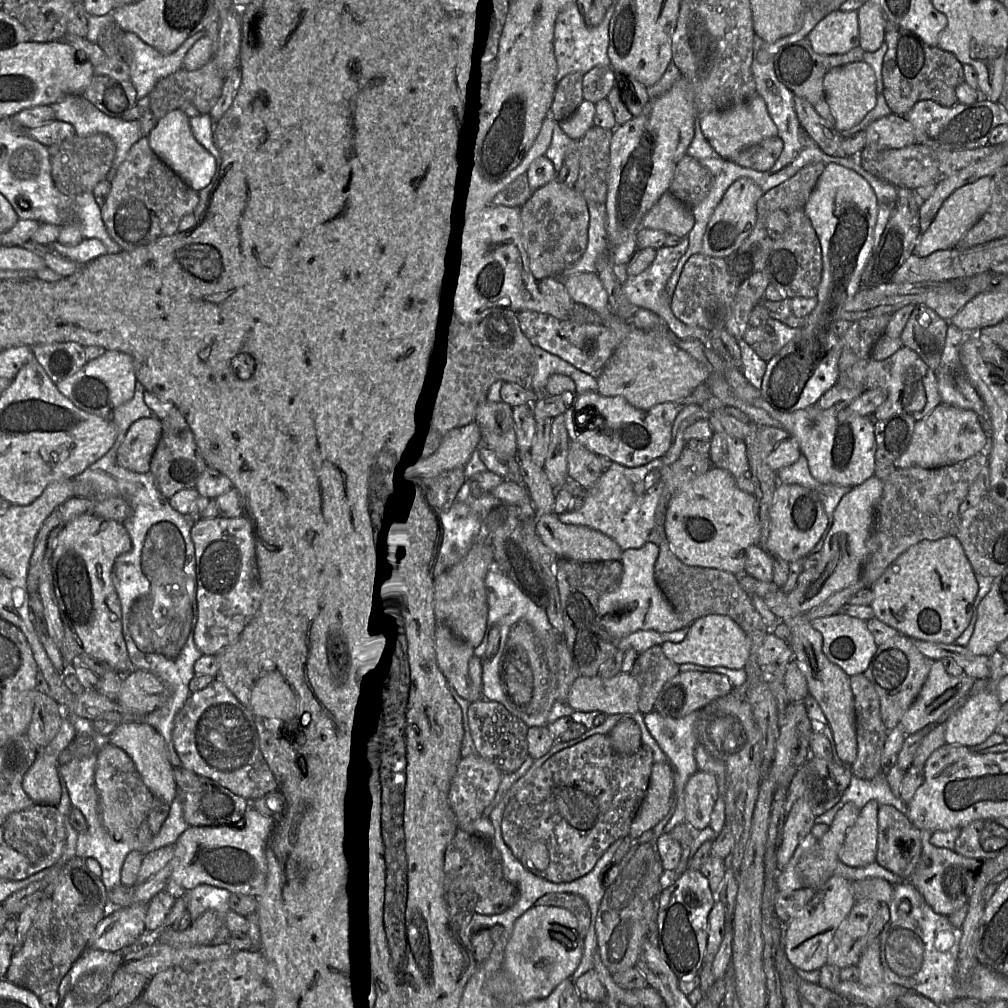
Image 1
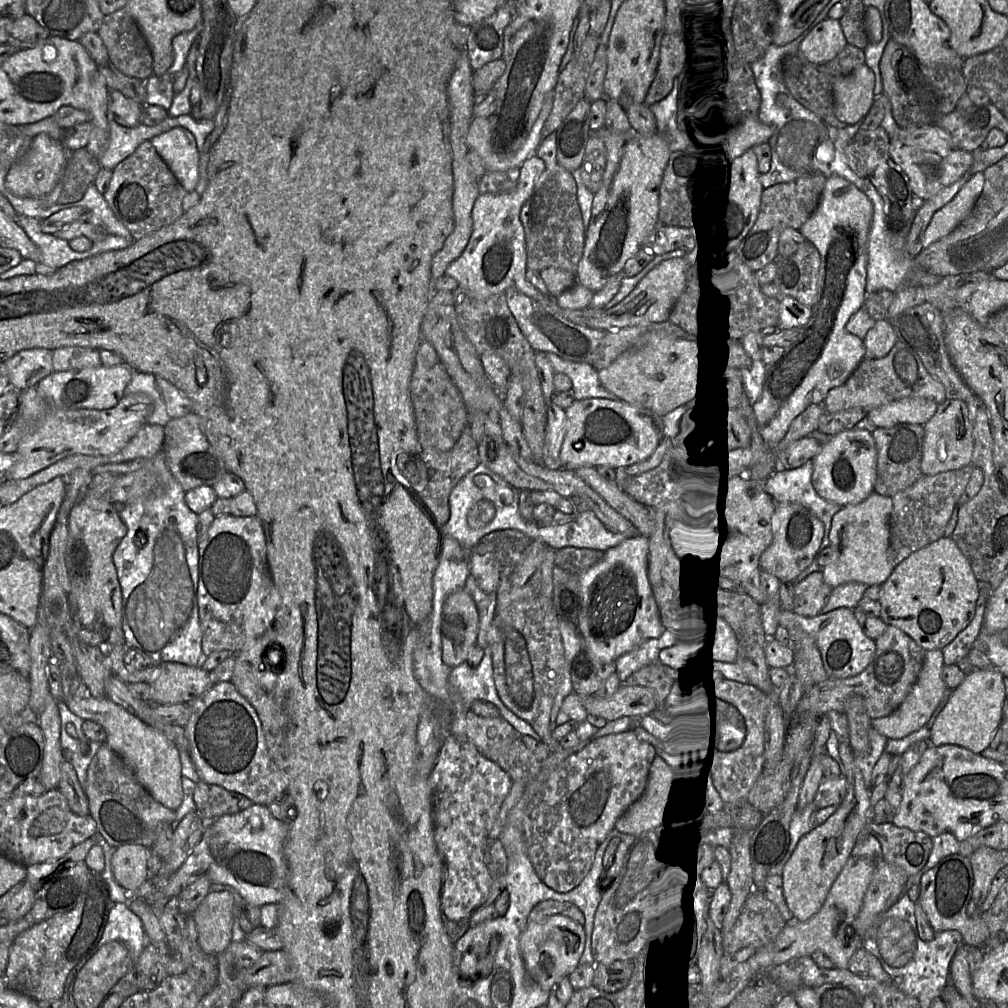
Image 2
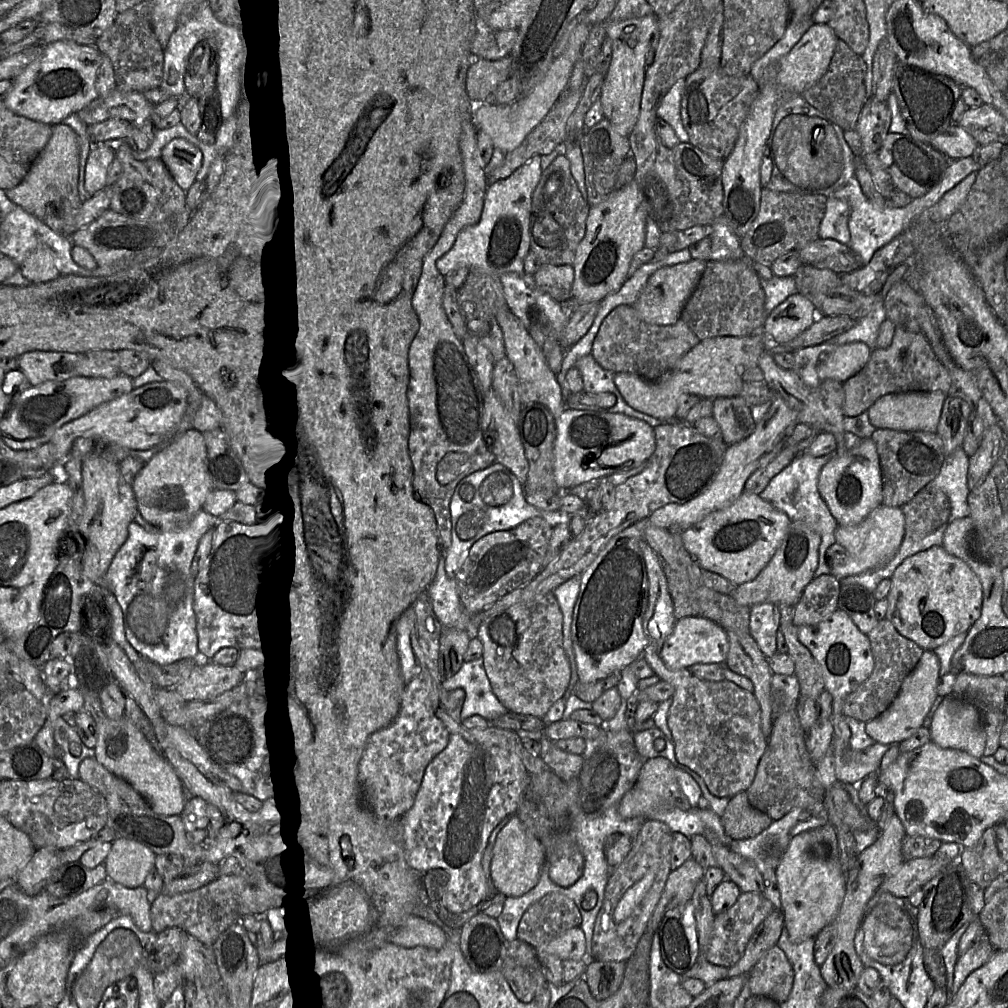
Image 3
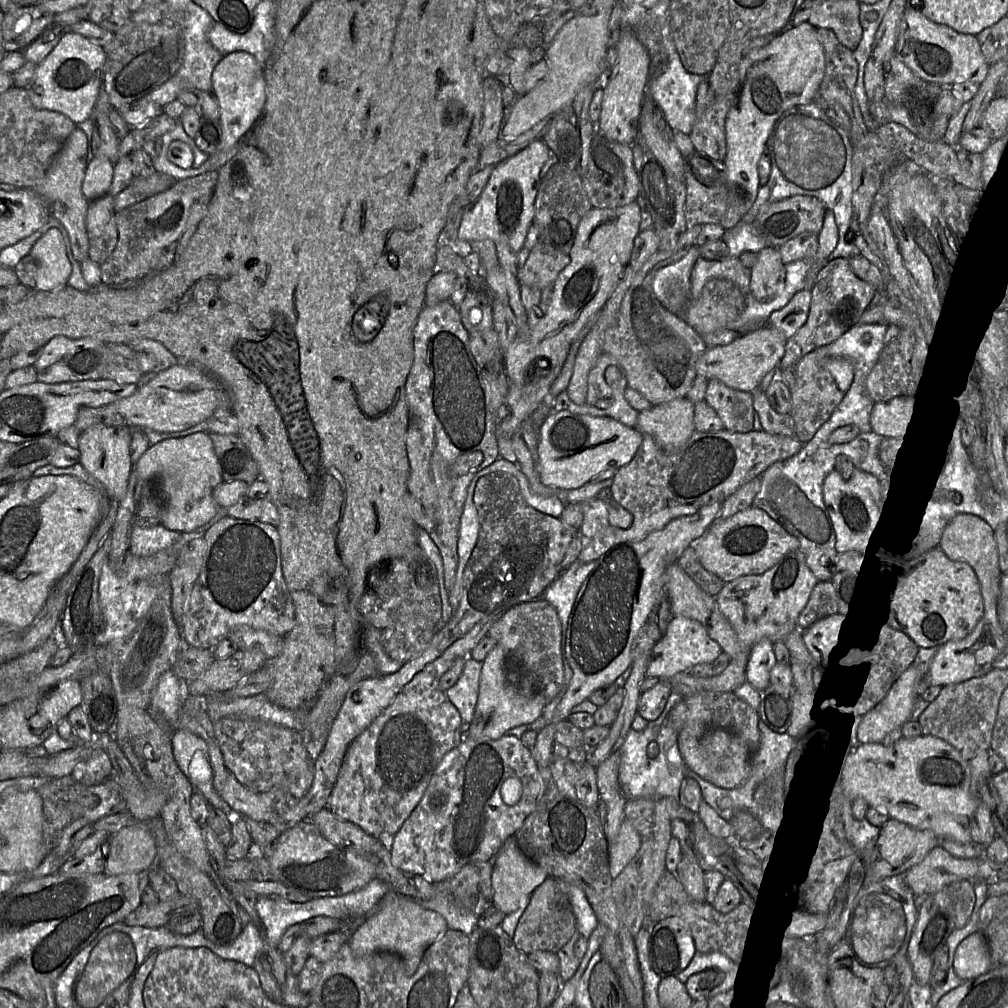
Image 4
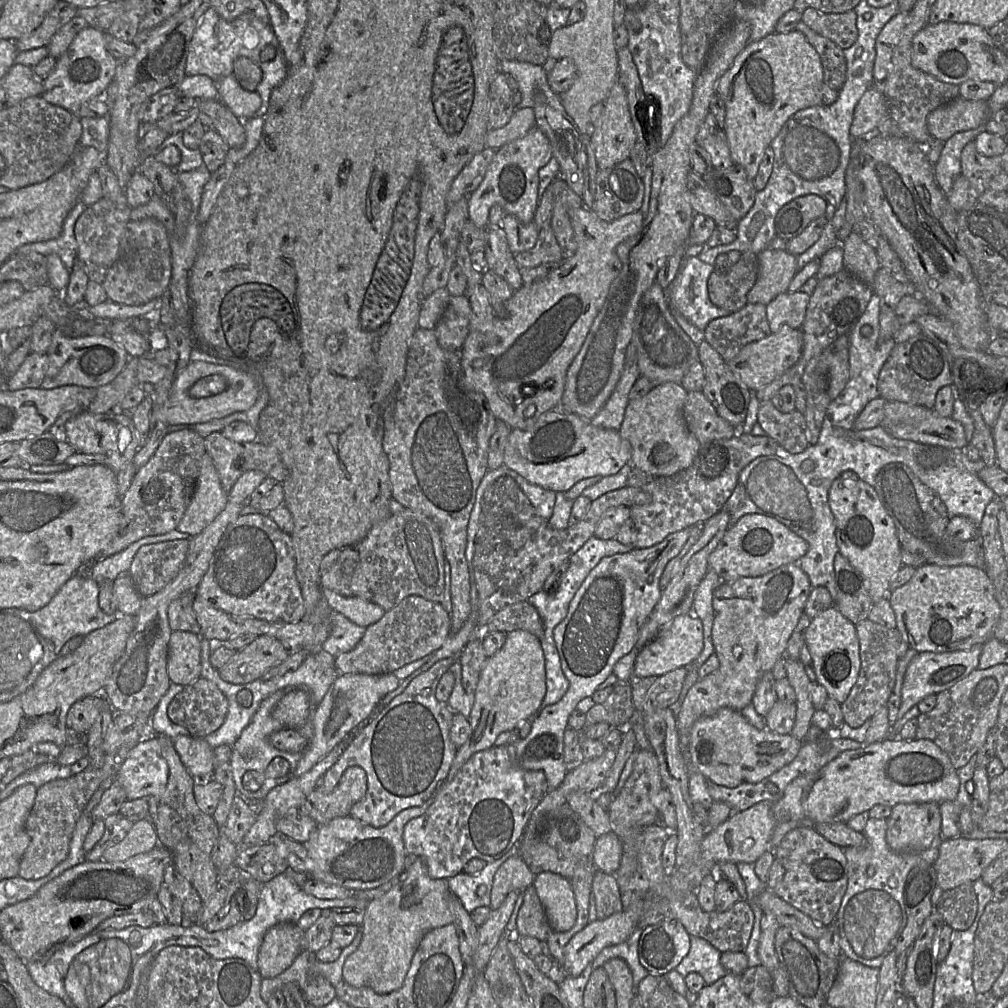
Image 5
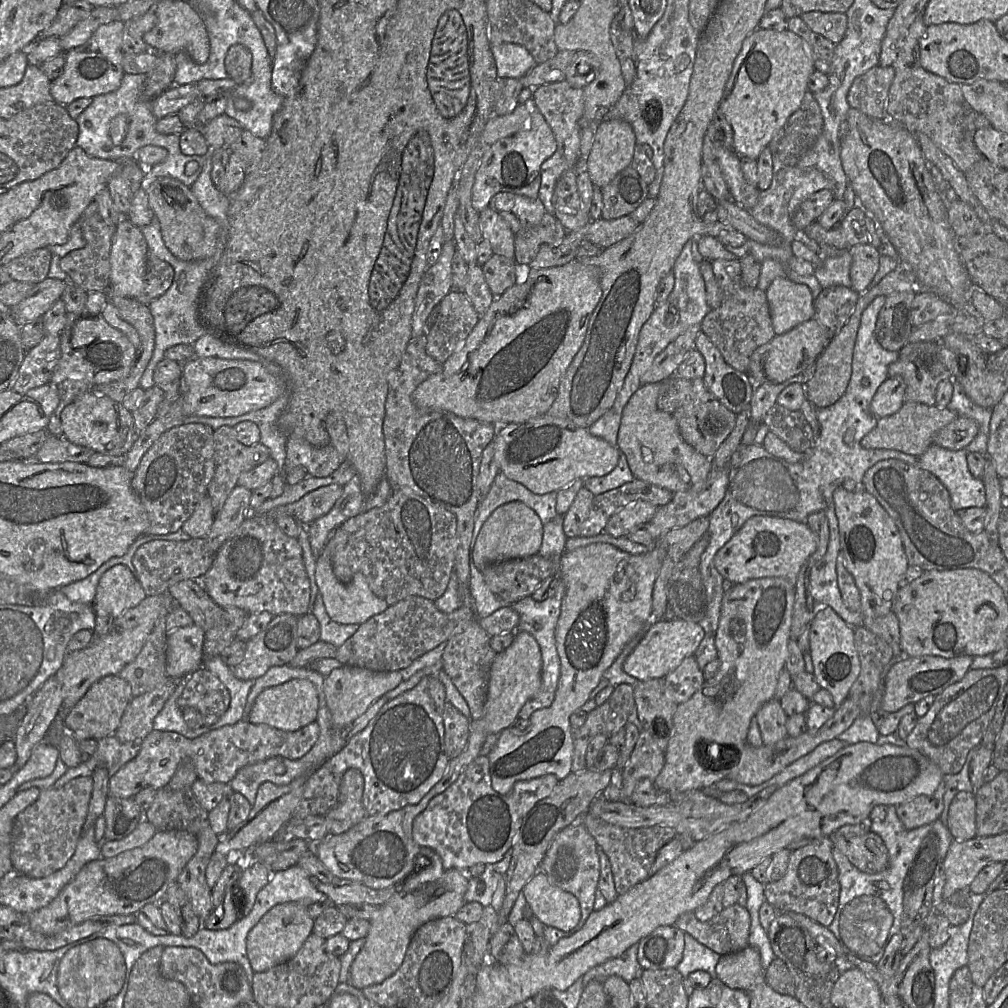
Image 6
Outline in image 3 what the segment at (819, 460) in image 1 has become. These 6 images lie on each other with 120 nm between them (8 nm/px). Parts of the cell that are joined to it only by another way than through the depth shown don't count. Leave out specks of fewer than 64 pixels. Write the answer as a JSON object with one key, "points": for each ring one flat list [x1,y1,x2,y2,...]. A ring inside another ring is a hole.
{"points":[[863,438,857,446,855,446,851,449,847,449,842,454,839,454,839,455,836,454,829,462,827,462,822,467,820,474,819,474,818,490,819,490,821,497,823,498,825,503,827,504,831,514,836,519,838,525,857,524,857,523,861,522,863,519,865,519,875,508,880,506,882,504,882,474,881,474,879,456,877,453,876,446,875,446,874,442,872,441,872,439,871,438]]}

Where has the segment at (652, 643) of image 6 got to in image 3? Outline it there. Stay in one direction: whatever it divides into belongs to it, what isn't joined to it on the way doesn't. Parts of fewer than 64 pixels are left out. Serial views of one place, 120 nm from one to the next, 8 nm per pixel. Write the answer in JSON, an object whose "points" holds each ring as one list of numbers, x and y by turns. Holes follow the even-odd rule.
{"points":[[685,617,676,621,672,633,662,646,660,657,669,669,689,669,695,664,725,664,728,650,728,637,721,626,706,618]]}

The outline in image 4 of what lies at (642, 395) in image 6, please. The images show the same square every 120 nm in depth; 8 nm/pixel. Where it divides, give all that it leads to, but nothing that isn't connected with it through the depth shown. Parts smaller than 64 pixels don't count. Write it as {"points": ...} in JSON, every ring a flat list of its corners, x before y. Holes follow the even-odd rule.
{"points":[[684,397,652,405,639,412,636,428,651,435,665,453,676,453,696,431,694,404]]}

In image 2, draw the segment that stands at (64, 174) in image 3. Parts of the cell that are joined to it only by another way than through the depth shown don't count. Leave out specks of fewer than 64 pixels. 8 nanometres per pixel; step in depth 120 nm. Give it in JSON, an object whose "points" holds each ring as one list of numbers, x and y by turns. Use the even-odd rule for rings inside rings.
{"points":[[46,133,37,134,24,155,9,169,5,187,18,197,41,197,50,193,62,176,68,155,62,140,54,139]]}

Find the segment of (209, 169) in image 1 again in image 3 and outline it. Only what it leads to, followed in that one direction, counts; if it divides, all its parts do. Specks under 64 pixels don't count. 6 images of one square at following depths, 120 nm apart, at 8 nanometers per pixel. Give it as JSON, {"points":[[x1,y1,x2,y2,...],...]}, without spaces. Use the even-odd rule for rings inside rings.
{"points":[[174,138,162,149,161,159,178,185,188,191,202,166,203,153,186,139]]}

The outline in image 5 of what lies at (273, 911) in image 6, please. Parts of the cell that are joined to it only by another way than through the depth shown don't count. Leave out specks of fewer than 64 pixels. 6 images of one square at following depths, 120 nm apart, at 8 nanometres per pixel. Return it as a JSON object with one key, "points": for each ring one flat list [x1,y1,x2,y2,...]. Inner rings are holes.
{"points":[[292,922,277,924,265,933,258,953,258,972,262,978,274,978,293,964,303,950,304,934]]}

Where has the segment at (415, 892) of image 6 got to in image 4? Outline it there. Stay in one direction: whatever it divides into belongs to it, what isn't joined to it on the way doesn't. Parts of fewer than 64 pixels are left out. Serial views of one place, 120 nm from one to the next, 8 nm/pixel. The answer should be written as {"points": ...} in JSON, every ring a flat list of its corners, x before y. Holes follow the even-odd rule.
{"points":[[389,891,366,916,363,925,350,936,349,944,353,954,358,957,378,951,394,952,406,963,407,974,413,974,427,947,447,930,447,922,442,915,424,908,414,898]]}

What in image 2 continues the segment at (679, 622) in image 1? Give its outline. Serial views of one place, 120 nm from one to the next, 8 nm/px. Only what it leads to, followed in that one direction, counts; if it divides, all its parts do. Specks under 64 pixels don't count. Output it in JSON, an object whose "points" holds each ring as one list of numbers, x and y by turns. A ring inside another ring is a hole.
{"points":[[637,535,625,539,604,552,602,559,579,577,580,608,576,621,583,648,595,660,608,663,634,650,648,639,658,638,666,630,660,618,648,577,649,538]]}

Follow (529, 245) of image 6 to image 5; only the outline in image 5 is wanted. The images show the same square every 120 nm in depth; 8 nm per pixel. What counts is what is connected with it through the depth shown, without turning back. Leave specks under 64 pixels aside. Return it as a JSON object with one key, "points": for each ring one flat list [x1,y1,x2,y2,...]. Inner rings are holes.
{"points":[[550,224,540,229,538,239,531,249,515,253,514,257,520,269,536,267,542,264,559,265,565,259]]}

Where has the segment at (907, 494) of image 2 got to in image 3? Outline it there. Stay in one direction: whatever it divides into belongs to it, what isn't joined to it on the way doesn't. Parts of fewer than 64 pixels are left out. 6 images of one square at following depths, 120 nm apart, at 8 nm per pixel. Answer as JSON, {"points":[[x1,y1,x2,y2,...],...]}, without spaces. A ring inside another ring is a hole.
{"points":[[921,489,903,504,904,536,922,539,947,522,951,505,948,496,937,489]]}

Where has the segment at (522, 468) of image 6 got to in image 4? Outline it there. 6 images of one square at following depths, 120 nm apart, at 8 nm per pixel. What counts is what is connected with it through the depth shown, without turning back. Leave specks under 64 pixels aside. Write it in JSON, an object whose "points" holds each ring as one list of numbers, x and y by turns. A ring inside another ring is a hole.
{"points":[[553,412,540,428,537,447,540,478,544,485,558,491,577,489,605,470,627,465,637,453,643,434,607,416]]}

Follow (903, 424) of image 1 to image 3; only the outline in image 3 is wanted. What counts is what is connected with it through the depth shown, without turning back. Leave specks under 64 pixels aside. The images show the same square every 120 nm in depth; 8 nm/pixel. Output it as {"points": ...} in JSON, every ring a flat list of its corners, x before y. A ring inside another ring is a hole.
{"points":[[876,429,870,437,880,460,882,504,901,507,939,474,946,458,943,440,937,433]]}

